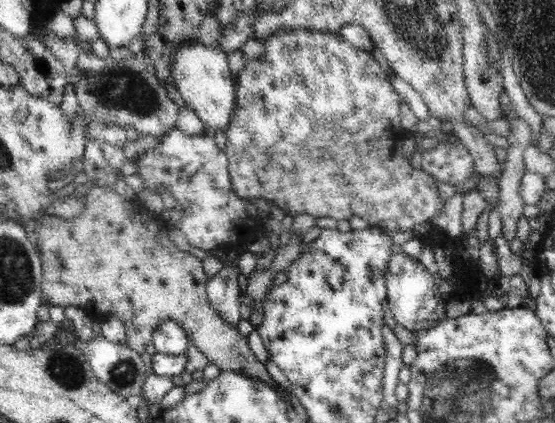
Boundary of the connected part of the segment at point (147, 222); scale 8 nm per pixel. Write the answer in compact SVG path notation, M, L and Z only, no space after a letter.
M95 184L86 195L84 212L76 218L60 218L48 213L42 214L34 224L37 235L35 247L42 261L43 275L41 280L42 304L50 306L80 306L90 308L92 304L98 310L104 310L104 316L110 310L116 310L120 298L120 320L128 330L127 346L140 355L146 352L158 324L172 319L180 324L188 339L198 351L208 357L210 363L224 372L236 372L254 376L260 381L279 388L265 364L262 364L252 352L248 338L240 334L238 328L232 327L215 311L209 301L206 283L208 275L202 267L202 260L190 252L180 250L168 237L170 224L154 211L147 209L138 200L126 200L110 186Z

